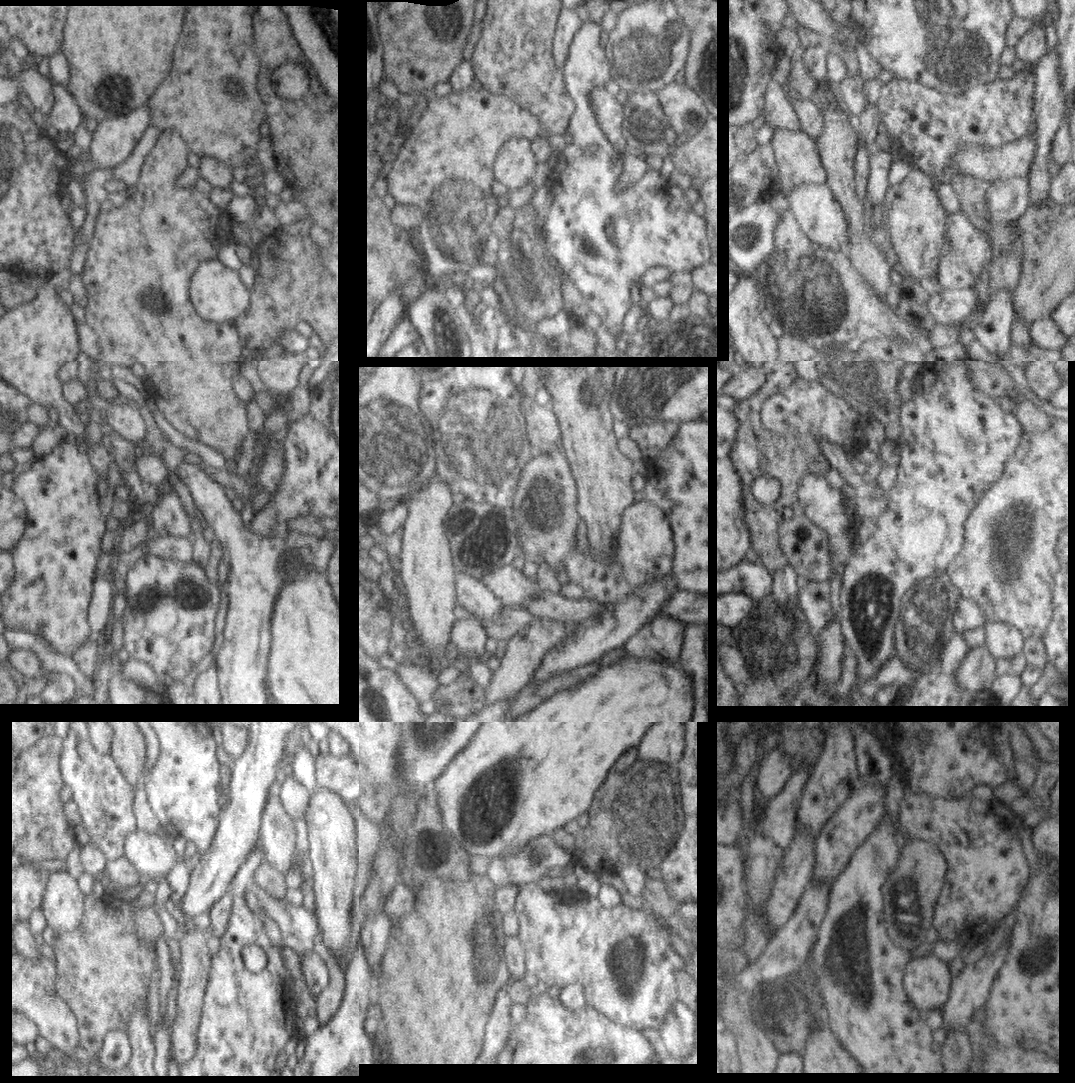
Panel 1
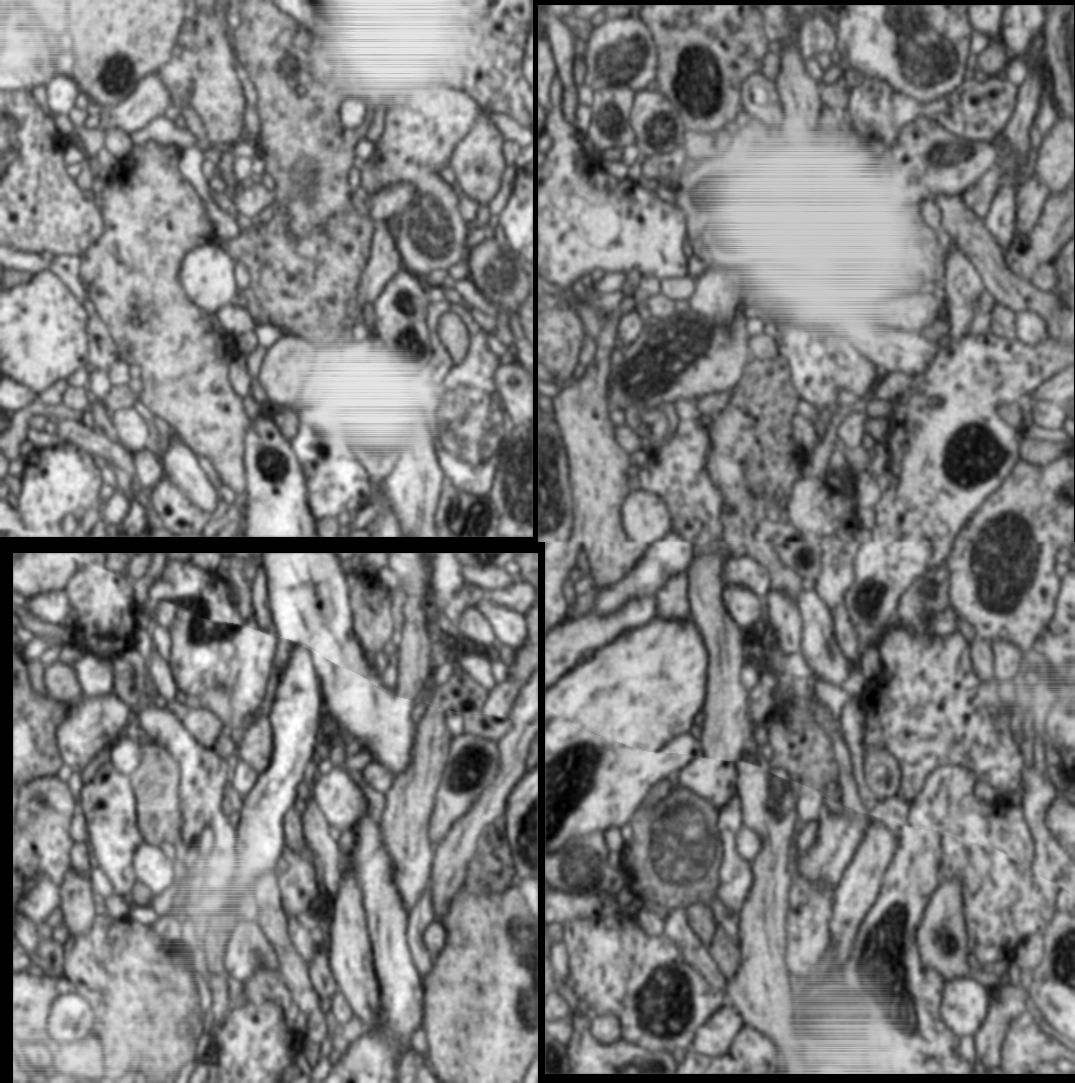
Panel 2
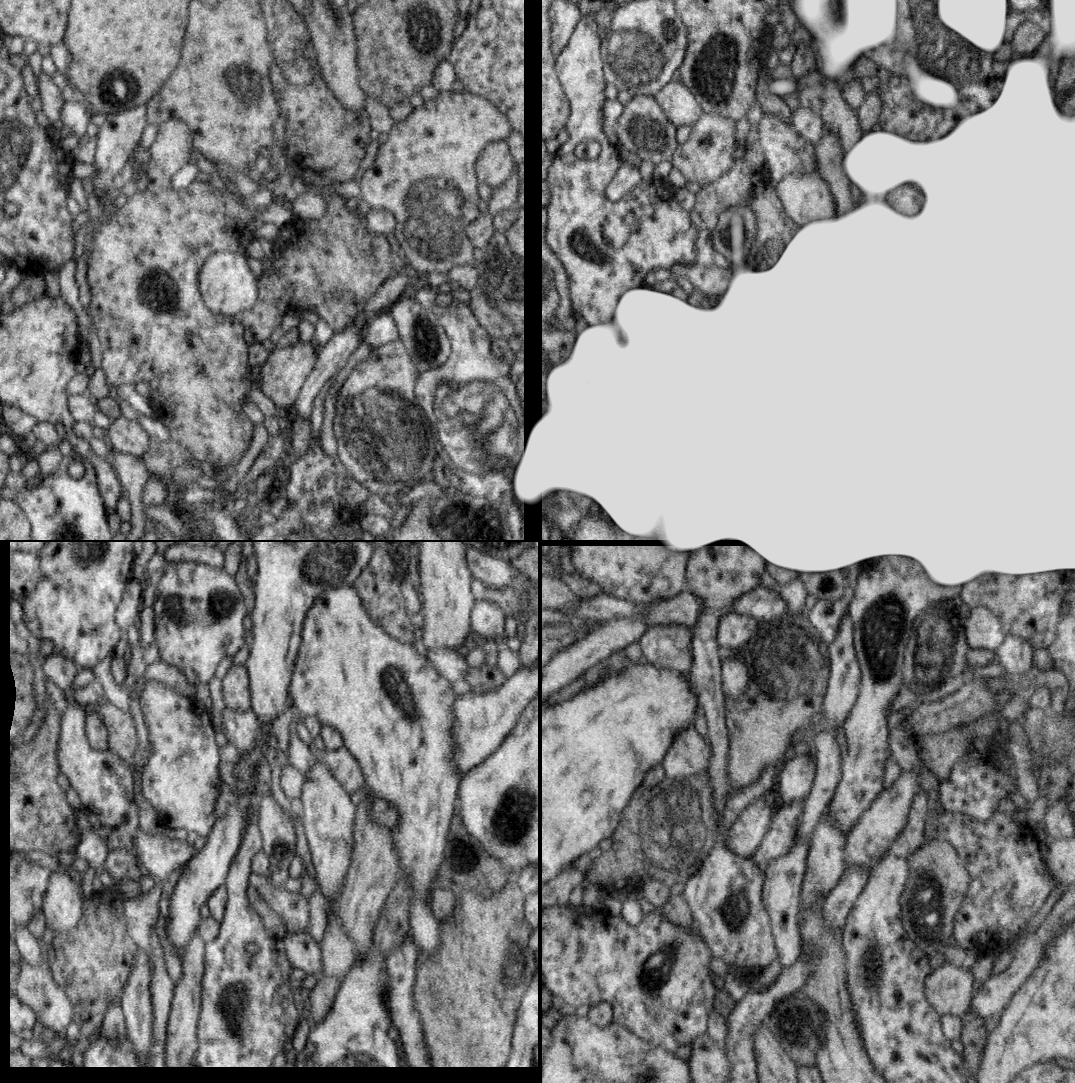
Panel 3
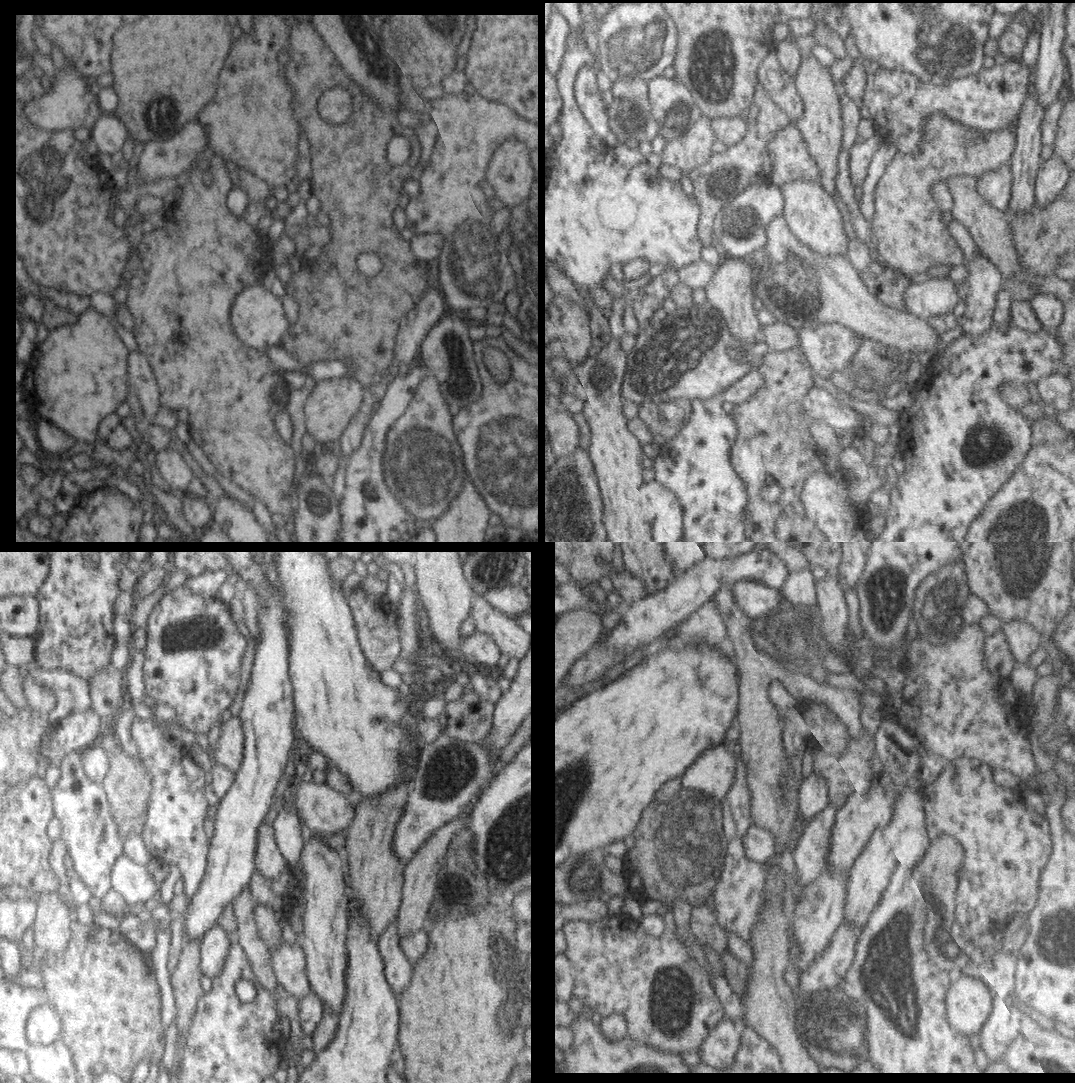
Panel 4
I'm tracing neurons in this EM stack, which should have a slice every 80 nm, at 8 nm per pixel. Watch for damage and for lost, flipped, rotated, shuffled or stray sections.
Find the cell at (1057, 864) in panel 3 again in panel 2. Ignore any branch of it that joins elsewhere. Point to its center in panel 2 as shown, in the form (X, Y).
(1066, 824)

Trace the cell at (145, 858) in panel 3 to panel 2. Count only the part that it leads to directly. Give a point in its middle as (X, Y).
(152, 869)

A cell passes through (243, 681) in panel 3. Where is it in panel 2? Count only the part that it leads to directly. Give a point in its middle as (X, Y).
(256, 749)

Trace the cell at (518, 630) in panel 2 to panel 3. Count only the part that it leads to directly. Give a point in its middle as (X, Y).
(498, 573)

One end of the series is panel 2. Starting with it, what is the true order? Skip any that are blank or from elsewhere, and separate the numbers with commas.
2, 4, 1, 3

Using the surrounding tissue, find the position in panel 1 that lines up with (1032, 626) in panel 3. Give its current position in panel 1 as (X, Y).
(1021, 606)

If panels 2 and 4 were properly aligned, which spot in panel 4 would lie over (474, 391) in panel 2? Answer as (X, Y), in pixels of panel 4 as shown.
(520, 431)

